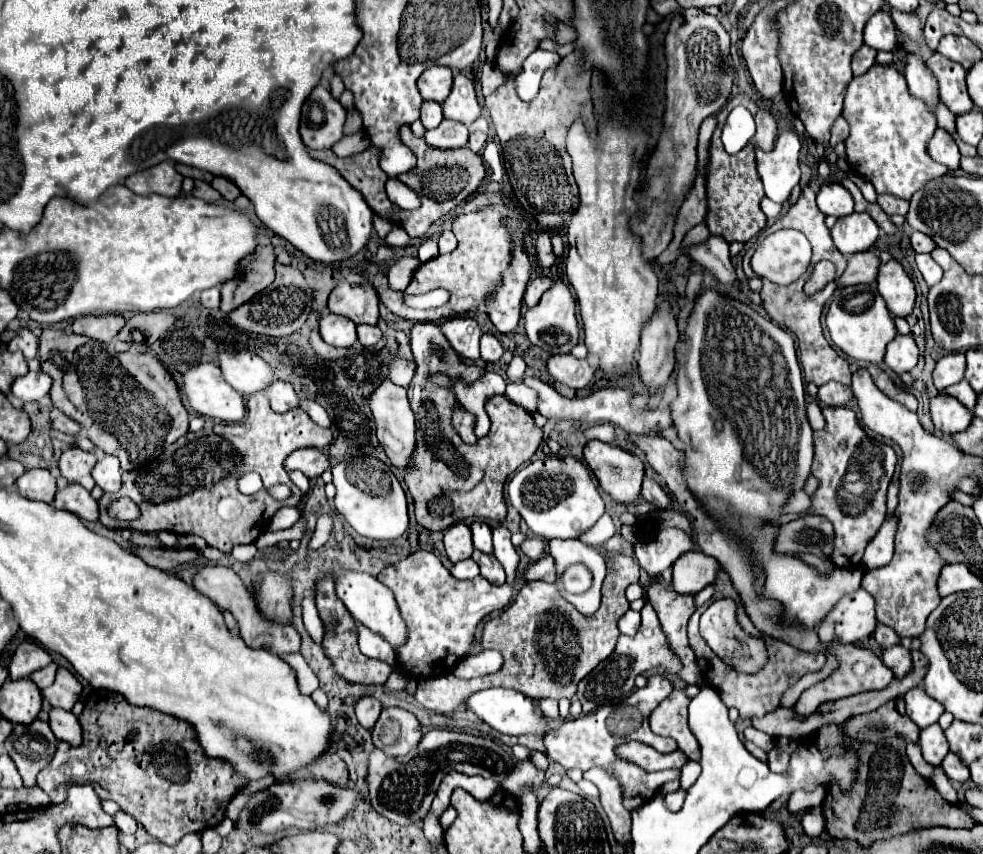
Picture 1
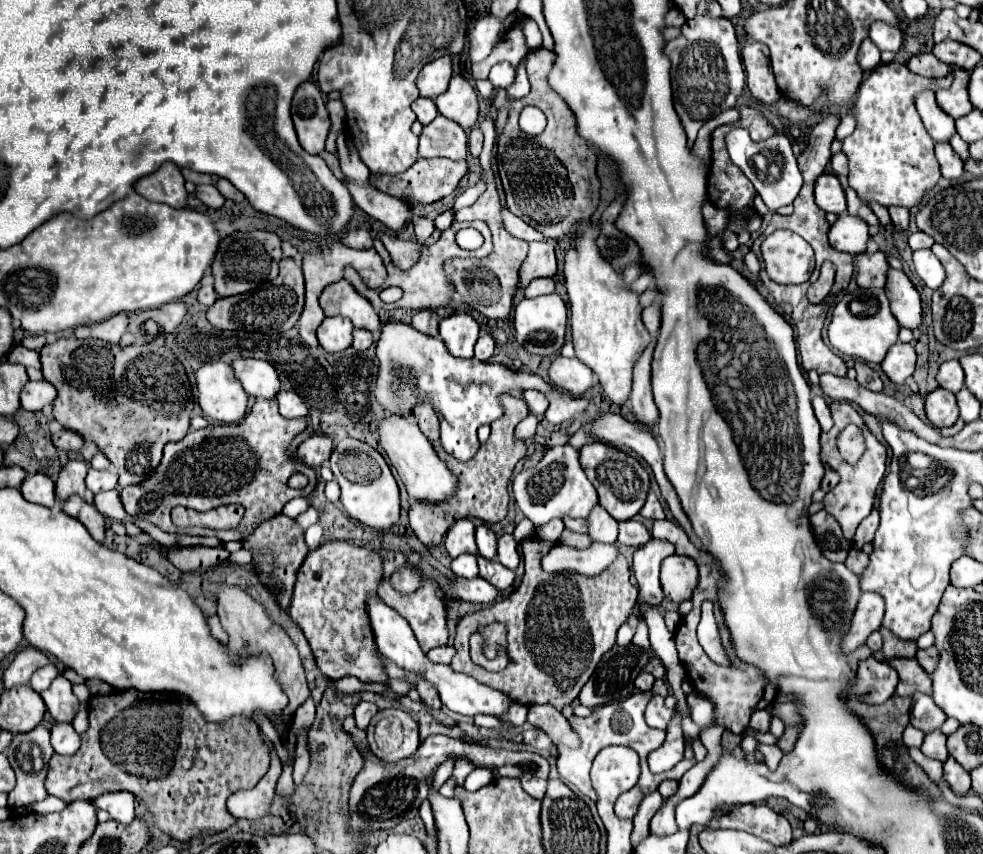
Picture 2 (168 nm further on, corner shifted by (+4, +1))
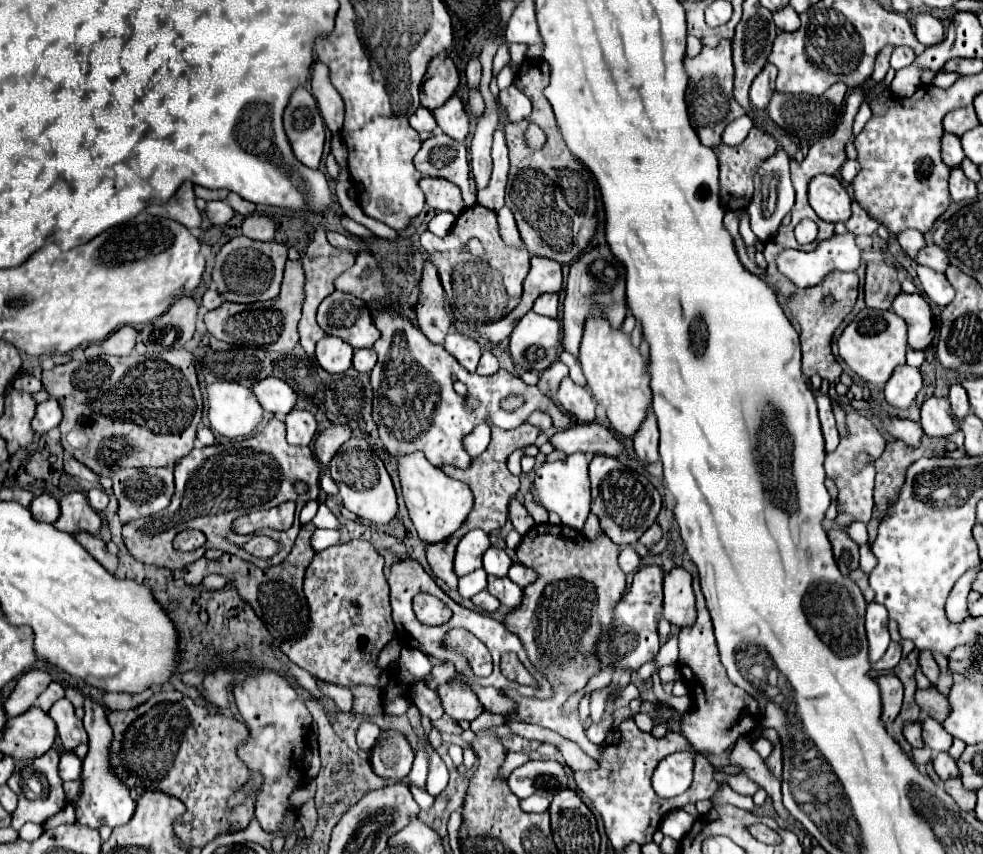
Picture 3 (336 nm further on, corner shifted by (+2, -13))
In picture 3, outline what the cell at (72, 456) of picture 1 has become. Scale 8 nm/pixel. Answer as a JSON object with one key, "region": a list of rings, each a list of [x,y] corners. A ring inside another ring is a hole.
{"region":[[[70,492],[60,500],[60,518],[54,522],[54,526],[62,532],[78,532],[88,530],[96,534],[100,530],[100,516],[92,506],[88,504],[88,498],[84,492]]]}

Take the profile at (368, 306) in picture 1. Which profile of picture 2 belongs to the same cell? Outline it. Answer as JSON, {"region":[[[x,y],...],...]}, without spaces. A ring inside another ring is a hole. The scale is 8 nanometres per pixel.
{"region":[[[348,280],[328,284],[320,294],[320,306],[326,316],[344,316],[354,328],[380,332],[380,320],[372,304],[360,296]]]}

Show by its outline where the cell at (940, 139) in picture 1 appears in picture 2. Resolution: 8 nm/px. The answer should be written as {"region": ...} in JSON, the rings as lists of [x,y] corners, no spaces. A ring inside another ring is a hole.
{"region":[[[940,142],[936,144],[936,158],[940,162],[940,168],[942,168],[942,176],[948,178],[948,180],[954,180],[954,178],[960,178],[964,174],[964,162],[962,158],[952,150],[950,144],[946,142]]]}

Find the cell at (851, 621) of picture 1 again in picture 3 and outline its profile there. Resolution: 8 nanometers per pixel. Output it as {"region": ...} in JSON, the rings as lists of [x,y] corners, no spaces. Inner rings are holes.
{"region":[[[870,602],[866,610],[866,634],[868,634],[868,658],[870,664],[876,664],[890,644],[886,608],[876,602]]]}

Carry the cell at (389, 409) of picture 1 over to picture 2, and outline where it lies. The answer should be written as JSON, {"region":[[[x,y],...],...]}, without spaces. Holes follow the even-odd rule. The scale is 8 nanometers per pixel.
{"region":[[[396,416],[384,418],[380,428],[380,444],[386,450],[392,466],[398,470],[400,480],[406,486],[406,492],[412,500],[420,502],[444,502],[456,494],[458,478],[456,474],[436,456],[436,450],[432,448],[432,442],[420,432],[418,424],[410,416]]]}

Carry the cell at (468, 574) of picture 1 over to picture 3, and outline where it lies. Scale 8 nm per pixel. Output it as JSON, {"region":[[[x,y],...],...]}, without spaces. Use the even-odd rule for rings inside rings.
{"region":[[[478,568],[458,580],[458,592],[462,598],[472,598],[474,594],[482,592],[486,588],[486,572],[484,568]]]}

